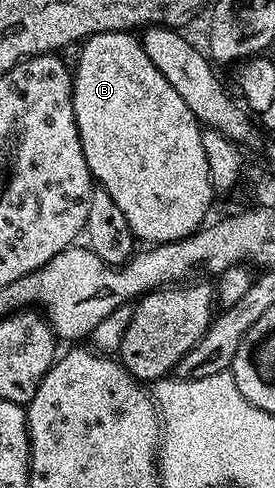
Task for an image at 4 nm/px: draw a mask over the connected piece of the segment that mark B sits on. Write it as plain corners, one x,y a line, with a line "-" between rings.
128,31
100,33
85,40
80,50
78,68
75,66
72,71
72,105
84,161
88,161
91,176
97,186
120,205
124,217
128,217
135,240
142,242
143,239
143,244
157,245
187,239
207,222
210,202
216,197
204,153
203,124
198,122
192,109
184,105
184,97
168,85
164,73
148,61
148,53
144,53
142,40
137,34

